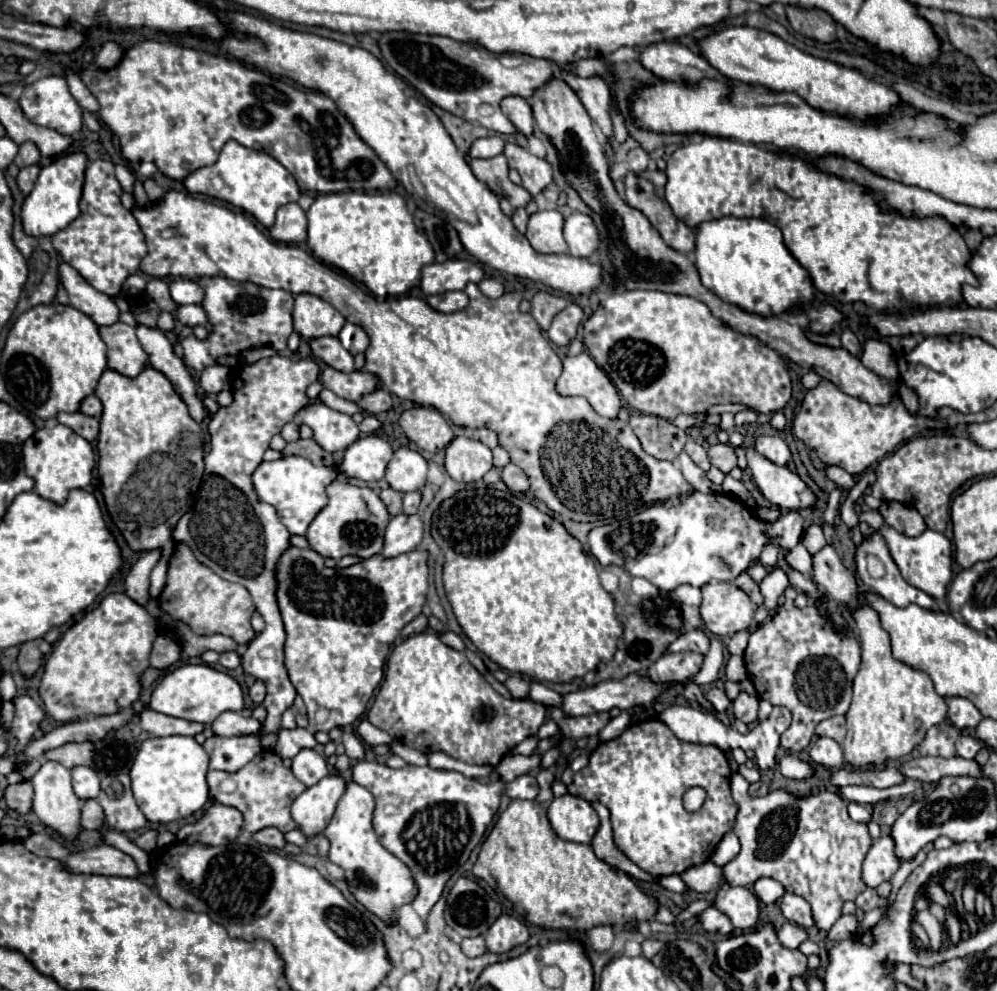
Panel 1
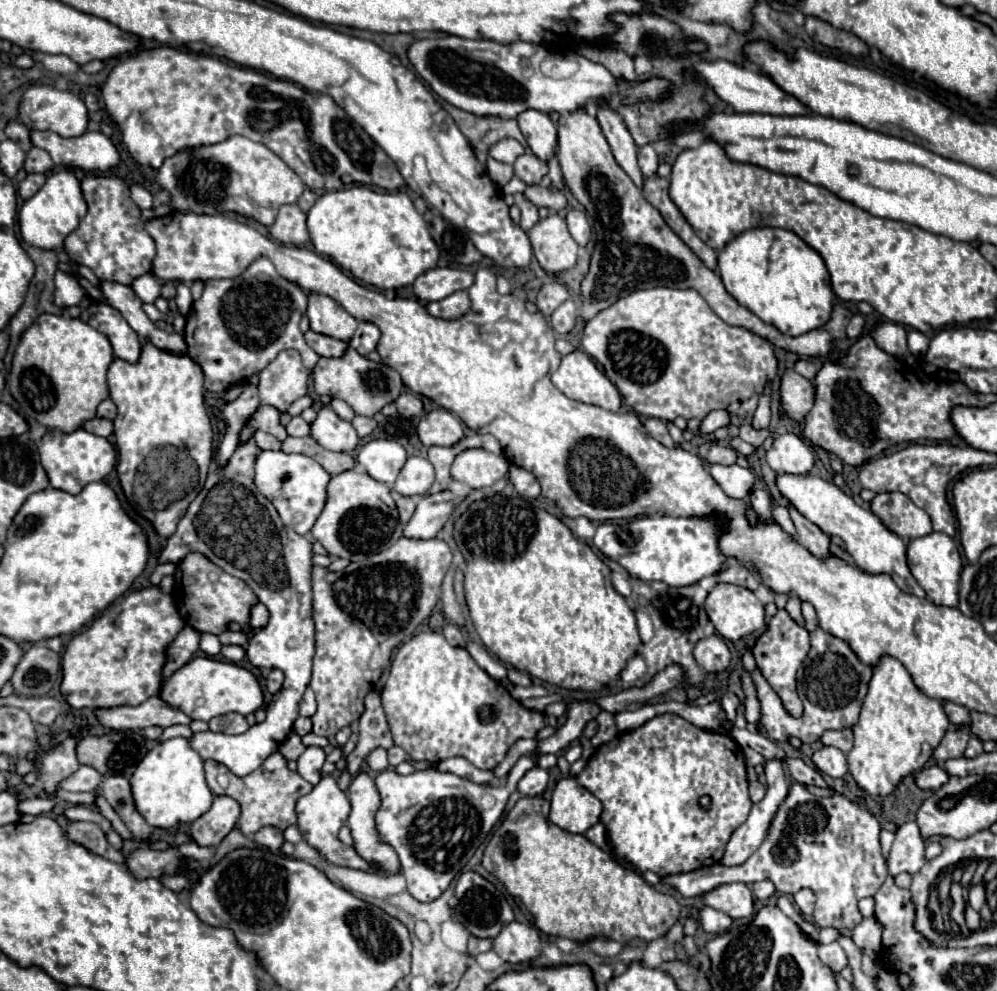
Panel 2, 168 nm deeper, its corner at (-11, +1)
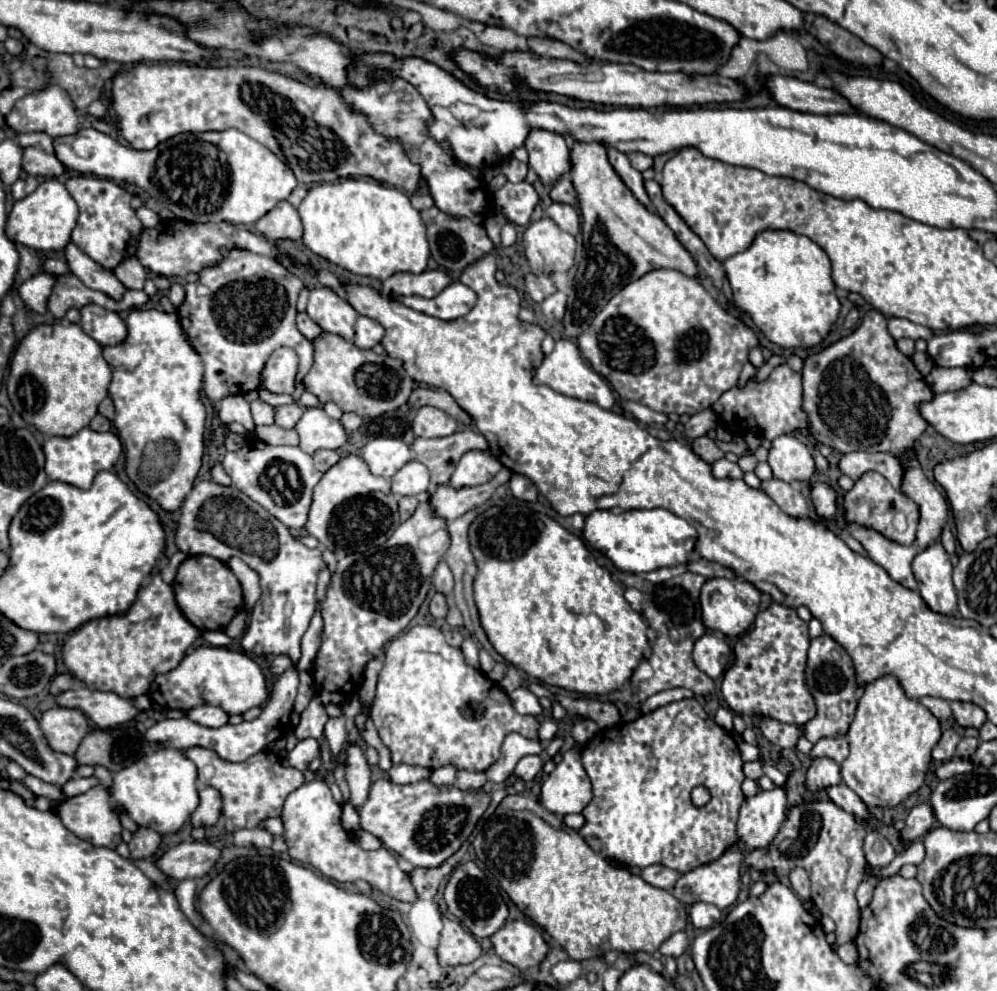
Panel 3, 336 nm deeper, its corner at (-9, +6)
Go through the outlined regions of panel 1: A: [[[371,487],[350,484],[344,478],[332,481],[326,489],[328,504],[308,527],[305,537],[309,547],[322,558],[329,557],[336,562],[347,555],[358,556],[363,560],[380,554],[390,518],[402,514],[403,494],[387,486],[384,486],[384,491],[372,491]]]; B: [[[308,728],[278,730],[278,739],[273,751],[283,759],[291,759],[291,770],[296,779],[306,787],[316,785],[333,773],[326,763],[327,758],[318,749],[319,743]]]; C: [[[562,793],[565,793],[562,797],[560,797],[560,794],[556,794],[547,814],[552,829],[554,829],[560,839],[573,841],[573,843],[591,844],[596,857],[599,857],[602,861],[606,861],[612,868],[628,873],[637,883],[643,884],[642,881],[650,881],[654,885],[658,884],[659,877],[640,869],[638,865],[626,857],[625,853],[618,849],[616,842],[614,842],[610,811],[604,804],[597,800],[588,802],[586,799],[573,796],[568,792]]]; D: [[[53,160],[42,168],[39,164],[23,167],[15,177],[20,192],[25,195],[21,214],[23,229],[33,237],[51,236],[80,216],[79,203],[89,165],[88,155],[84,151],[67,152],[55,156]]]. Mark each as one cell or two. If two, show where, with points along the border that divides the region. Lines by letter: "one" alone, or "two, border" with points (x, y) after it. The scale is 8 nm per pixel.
A: two, border (378, 491), (379, 498), (391, 516)
B: two, border (317, 749), (302, 748), (292, 759)
C: two, border (590, 802), (589, 804), (595, 810), (599, 819), (599, 827), (591, 838), (591, 843)
D: two, border (41, 168), (33, 187), (25, 196)

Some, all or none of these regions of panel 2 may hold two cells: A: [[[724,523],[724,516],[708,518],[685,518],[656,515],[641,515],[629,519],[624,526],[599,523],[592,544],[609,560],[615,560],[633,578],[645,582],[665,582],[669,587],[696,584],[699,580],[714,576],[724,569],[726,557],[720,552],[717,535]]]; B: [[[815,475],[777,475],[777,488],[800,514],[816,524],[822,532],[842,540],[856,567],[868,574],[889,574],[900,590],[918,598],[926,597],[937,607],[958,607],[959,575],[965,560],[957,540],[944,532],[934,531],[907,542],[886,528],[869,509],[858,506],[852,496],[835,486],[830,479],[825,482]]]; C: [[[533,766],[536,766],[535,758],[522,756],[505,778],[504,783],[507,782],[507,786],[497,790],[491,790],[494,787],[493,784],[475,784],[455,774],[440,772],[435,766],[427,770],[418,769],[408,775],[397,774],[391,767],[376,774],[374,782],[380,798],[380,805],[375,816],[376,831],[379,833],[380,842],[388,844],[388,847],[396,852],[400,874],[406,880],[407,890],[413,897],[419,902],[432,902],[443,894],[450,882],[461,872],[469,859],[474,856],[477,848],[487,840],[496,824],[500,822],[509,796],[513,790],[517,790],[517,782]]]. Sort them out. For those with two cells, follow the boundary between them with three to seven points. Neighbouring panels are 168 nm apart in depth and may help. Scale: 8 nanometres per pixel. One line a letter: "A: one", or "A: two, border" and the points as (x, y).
A: one
B: two, border (907, 542), (905, 556), (909, 571), (926, 596)
C: one

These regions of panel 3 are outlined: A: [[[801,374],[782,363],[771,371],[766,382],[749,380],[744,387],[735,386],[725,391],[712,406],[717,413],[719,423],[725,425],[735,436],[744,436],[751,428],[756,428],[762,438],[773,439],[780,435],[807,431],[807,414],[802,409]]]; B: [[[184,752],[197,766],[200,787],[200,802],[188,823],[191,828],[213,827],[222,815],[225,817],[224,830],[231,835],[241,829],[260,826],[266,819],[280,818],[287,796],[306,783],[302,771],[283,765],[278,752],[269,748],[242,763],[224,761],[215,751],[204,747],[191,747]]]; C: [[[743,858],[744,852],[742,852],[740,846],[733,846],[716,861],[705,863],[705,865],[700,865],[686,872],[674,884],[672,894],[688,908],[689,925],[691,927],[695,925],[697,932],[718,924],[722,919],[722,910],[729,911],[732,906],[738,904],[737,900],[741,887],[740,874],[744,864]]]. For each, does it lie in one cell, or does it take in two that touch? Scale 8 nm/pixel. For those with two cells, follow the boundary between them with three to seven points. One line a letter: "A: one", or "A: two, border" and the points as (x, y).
A: one
B: two, border (200, 787), (212, 786), (220, 793), (222, 814)
C: two, border (688, 908), (697, 901), (704, 901), (714, 904), (721, 910)

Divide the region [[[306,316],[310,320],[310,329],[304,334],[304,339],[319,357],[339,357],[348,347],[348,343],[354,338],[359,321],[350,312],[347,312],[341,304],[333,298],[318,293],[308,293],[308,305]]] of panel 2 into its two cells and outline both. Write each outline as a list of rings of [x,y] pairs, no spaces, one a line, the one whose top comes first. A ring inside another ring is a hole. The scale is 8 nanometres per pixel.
[[[308,293],[308,305],[306,308],[306,316],[310,320],[310,330],[318,334],[331,336],[342,342],[349,343],[354,338],[357,331],[359,321],[350,312],[347,312],[341,304],[337,303],[333,298],[318,293]]]
[[[307,330],[304,334],[304,339],[315,353],[319,357],[339,357],[343,356],[343,353],[348,347],[348,343],[331,338],[331,336],[325,336],[325,334],[318,334],[313,330]]]

